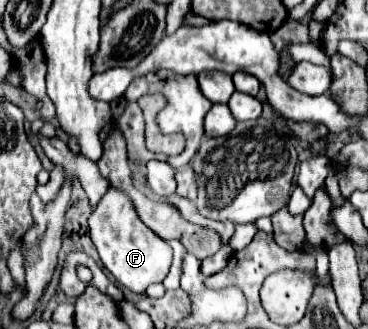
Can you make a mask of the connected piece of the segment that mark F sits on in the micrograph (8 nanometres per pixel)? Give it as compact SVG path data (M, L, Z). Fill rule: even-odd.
M109 190L103 196L103 200L89 218L89 228L93 244L97 246L105 268L115 276L121 286L129 288L131 292L143 294L147 286L163 282L169 274L173 258L171 246L143 224L139 214L135 214L135 206L131 206L131 198L127 198L123 190Z

